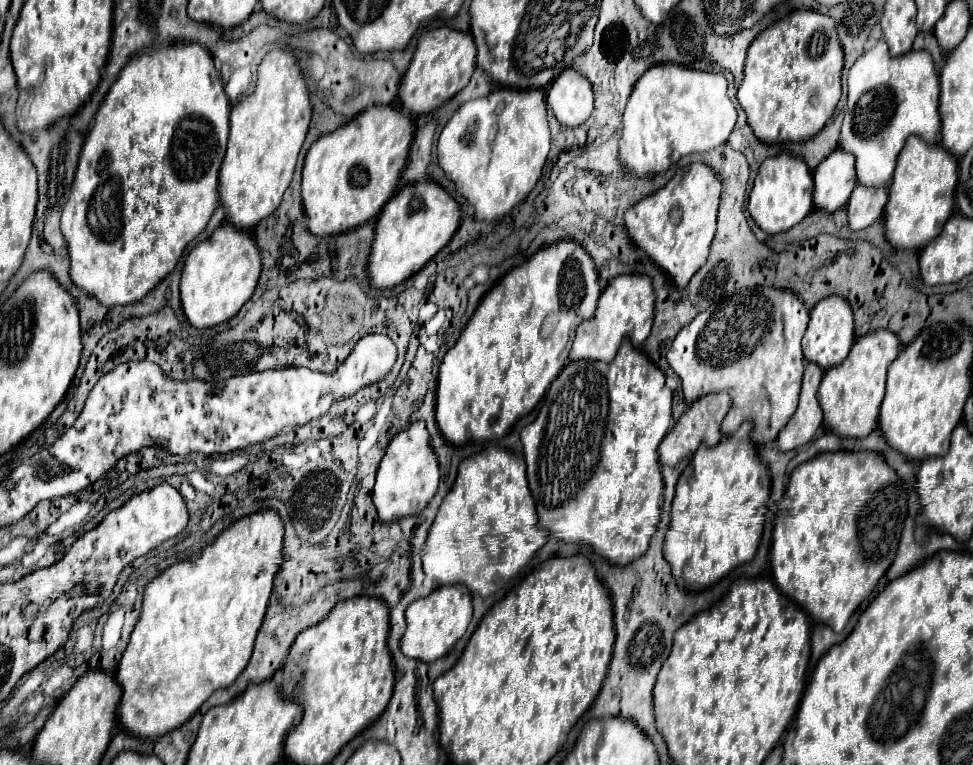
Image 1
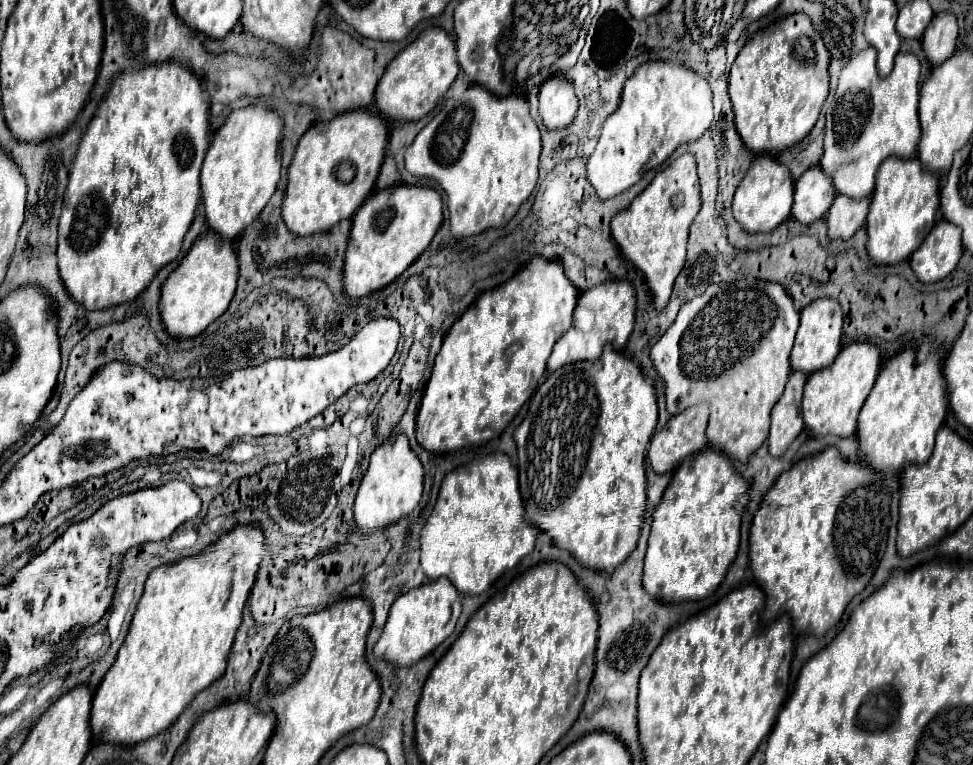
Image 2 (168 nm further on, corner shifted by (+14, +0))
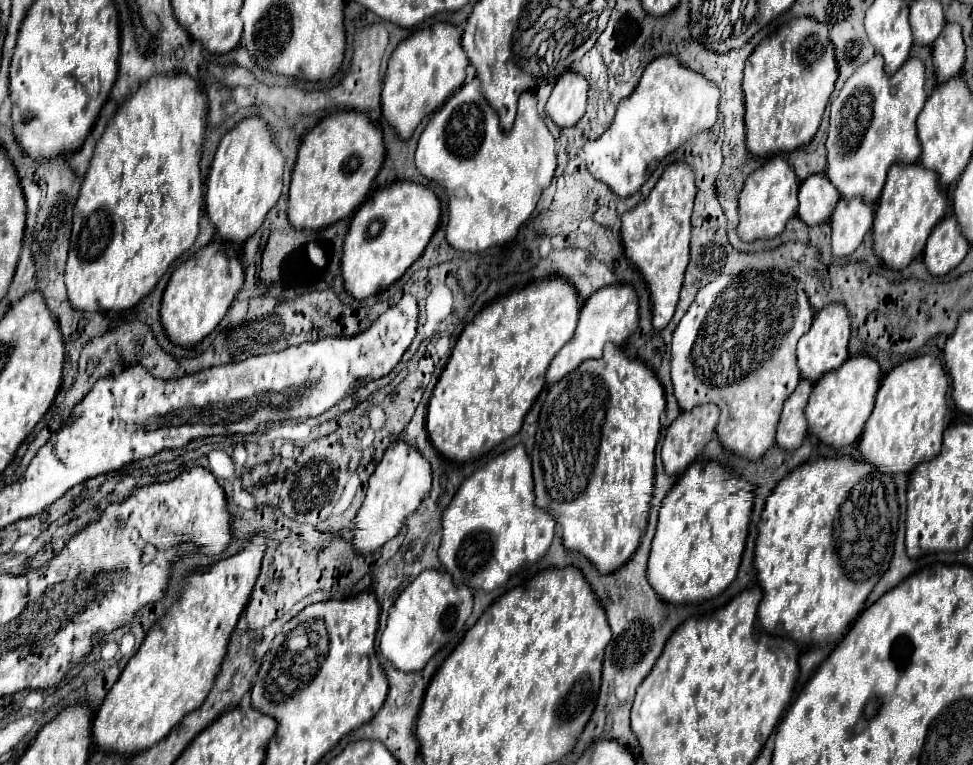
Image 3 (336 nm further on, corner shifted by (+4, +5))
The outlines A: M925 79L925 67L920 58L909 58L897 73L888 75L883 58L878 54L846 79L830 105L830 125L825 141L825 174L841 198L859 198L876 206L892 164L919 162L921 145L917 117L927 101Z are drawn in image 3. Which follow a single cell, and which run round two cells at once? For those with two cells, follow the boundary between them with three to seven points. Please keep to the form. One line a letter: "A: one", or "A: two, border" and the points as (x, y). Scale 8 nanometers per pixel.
A: one

